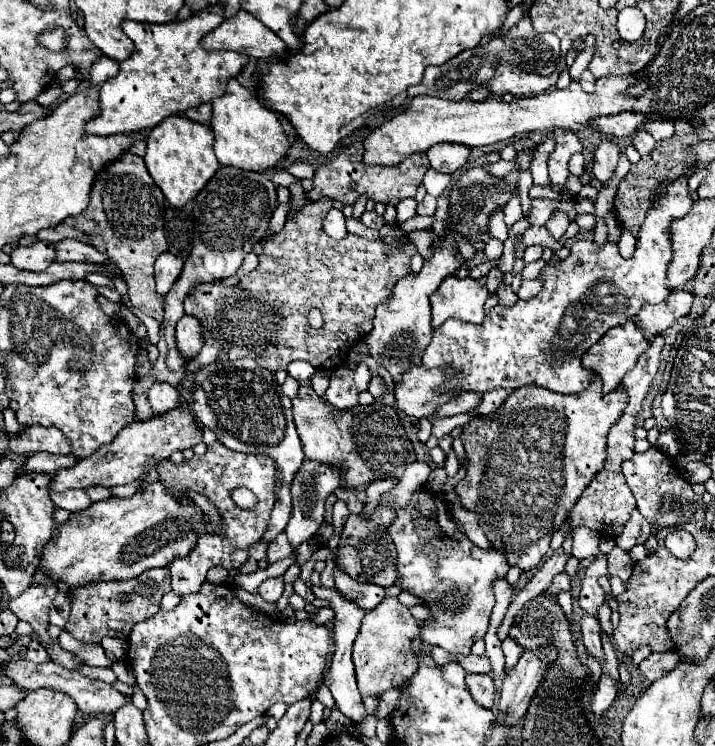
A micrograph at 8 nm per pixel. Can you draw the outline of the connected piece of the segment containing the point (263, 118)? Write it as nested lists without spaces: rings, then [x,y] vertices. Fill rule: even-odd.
[[[231,79],[225,95],[213,101],[211,129],[215,133],[215,155],[221,165],[247,171],[273,169],[289,155],[291,149],[291,141],[275,113],[265,109],[249,89],[237,83],[237,79]]]

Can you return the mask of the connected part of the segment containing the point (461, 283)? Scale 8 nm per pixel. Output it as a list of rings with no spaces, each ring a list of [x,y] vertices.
[[[445,277],[439,289],[431,295],[433,327],[439,327],[449,317],[481,323],[485,317],[483,303],[487,297],[487,287],[473,277]]]

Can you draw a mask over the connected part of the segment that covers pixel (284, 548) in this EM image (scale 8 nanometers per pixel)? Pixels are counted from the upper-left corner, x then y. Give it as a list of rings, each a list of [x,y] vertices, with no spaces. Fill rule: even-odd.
[[[281,533],[281,535],[279,535],[275,541],[271,541],[269,547],[267,547],[269,563],[275,563],[275,561],[279,561],[279,559],[285,559],[285,557],[289,557],[291,553],[293,553],[293,547],[289,545],[285,533]]]

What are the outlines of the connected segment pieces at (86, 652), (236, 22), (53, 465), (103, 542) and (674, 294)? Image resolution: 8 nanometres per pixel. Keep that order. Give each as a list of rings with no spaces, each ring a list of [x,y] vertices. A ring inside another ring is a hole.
[[[65,631],[61,633],[59,637],[63,649],[69,649],[69,651],[75,651],[75,653],[81,653],[81,659],[91,665],[91,667],[111,667],[113,665],[113,659],[109,659],[103,651],[101,645],[93,645],[93,643],[81,643],[77,639],[71,639]]]
[[[239,11],[237,15],[225,19],[217,29],[203,37],[205,49],[227,49],[245,53],[257,59],[281,57],[289,49],[287,45],[271,33],[261,21],[251,17],[247,11]]]
[[[35,453],[31,457],[27,457],[25,469],[29,471],[47,471],[47,473],[55,473],[63,467],[75,465],[77,459],[73,459],[71,455],[49,455],[49,453]]]
[[[149,483],[137,495],[127,499],[111,497],[107,501],[93,503],[79,513],[71,513],[67,523],[57,525],[57,535],[53,535],[53,539],[43,547],[43,557],[39,559],[33,583],[45,585],[51,581],[57,585],[63,581],[69,589],[73,589],[97,581],[133,579],[151,567],[167,567],[175,557],[183,557],[195,547],[195,537],[199,537],[205,529],[203,517],[205,513],[195,503],[183,505],[175,501],[175,497],[165,493],[161,483]]]
[[[671,291],[667,301],[641,309],[635,317],[635,325],[645,333],[647,339],[661,335],[679,317],[687,315],[693,303],[693,295],[687,291]]]

